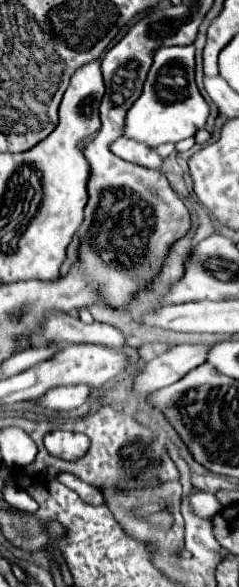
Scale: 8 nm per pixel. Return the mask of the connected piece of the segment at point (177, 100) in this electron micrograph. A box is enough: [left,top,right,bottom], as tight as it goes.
[124,46,208,148]

